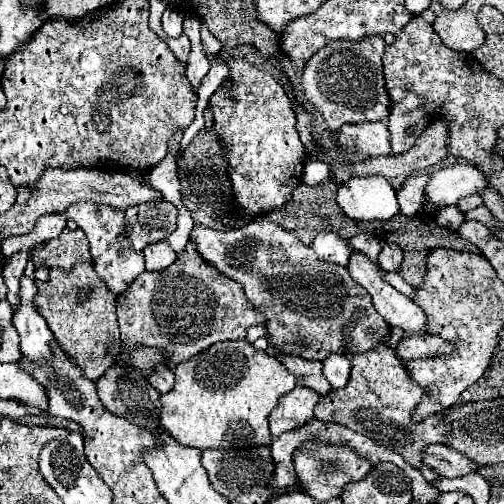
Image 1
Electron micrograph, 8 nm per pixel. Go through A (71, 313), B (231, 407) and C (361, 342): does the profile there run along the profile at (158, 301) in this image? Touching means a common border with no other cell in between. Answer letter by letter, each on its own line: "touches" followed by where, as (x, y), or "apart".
A: touches (118, 322)
B: touches (207, 347)
C: touches (229, 278)

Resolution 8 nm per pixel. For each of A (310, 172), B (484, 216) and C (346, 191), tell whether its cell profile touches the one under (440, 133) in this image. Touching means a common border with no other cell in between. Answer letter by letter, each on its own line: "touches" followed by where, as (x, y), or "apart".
A: touches (327, 168)
B: apart
C: touches (369, 175)

